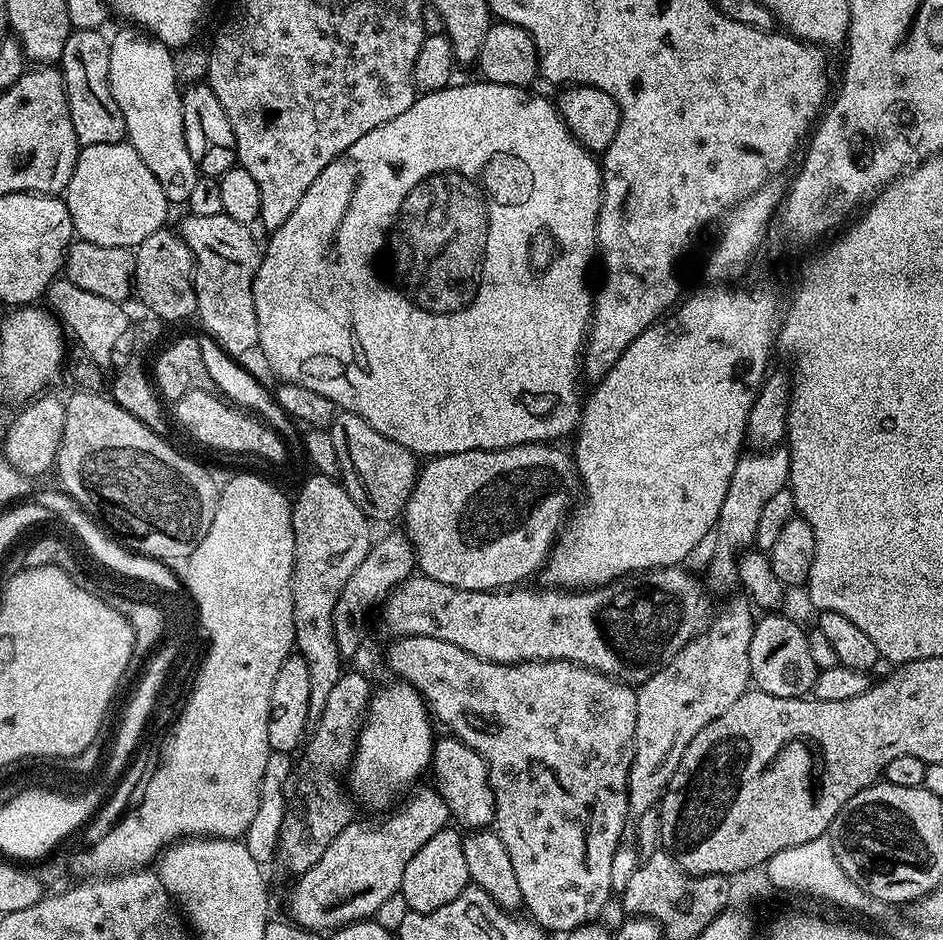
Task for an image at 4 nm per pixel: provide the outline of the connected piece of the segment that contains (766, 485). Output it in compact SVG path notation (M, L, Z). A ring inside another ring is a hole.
M787 447L770 448L767 450L752 450L741 455L740 461L734 466L734 474L730 478L730 486L726 490L726 498L722 498L722 510L716 519L714 536L724 545L712 556L712 565L708 568L708 576L724 588L727 584L736 584L738 580L738 551L755 545L758 534L758 521L762 518L762 509L766 502L778 494L778 490L788 487L790 462Z

